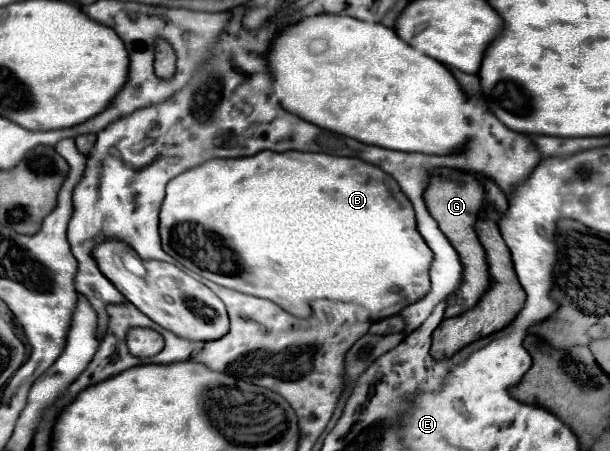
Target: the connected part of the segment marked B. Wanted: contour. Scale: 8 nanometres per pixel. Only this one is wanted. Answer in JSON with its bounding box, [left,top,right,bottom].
[160,152,432,320]

